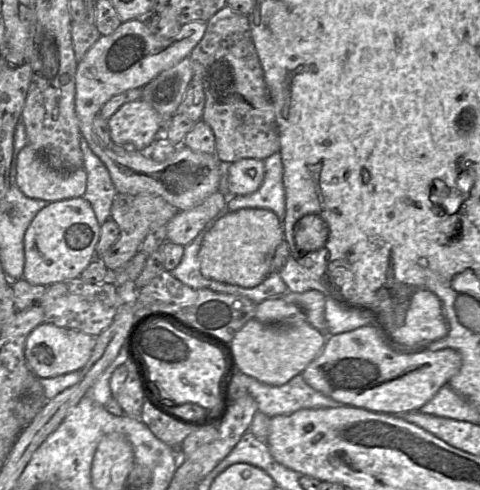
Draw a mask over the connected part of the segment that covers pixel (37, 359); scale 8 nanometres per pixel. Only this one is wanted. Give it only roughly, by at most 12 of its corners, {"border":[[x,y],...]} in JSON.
{"border":[[42,323],[24,357],[37,378],[80,371],[96,337]]}

